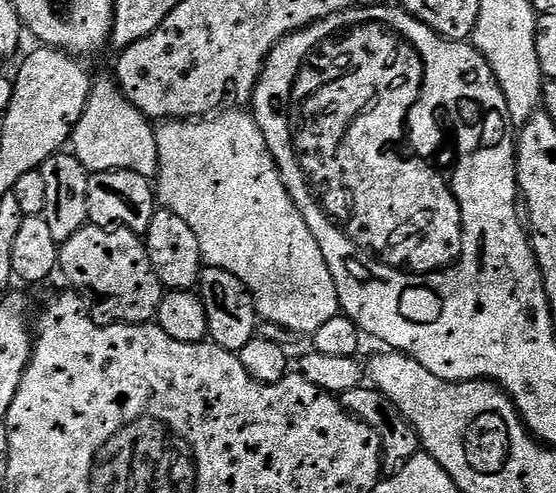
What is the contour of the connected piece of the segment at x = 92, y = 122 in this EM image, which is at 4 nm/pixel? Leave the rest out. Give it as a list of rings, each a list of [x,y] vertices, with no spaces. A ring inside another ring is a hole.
[[[114,77],[94,79],[91,95],[85,104],[81,120],[77,120],[69,143],[75,158],[91,174],[110,170],[137,172],[137,176],[151,180],[158,175],[159,157],[157,156],[156,127],[152,119],[131,103]]]

